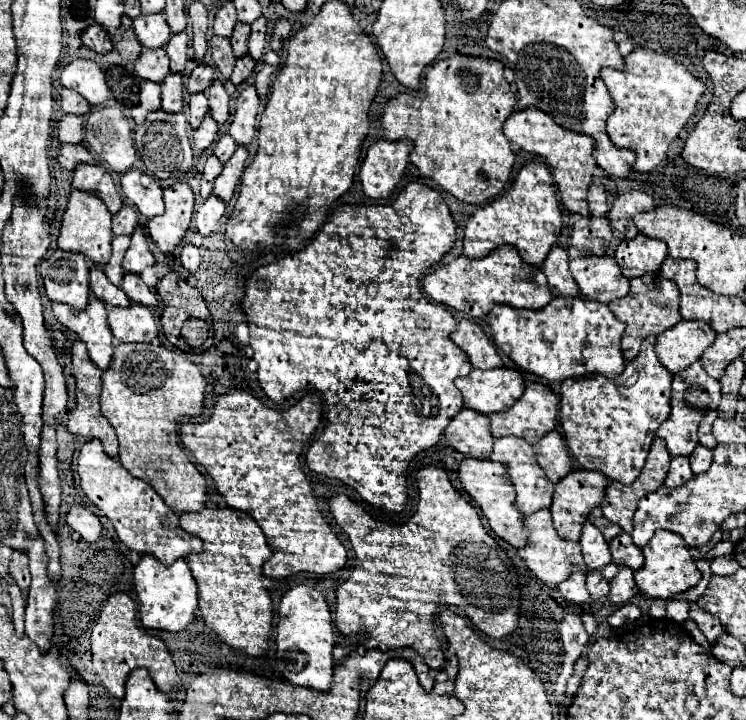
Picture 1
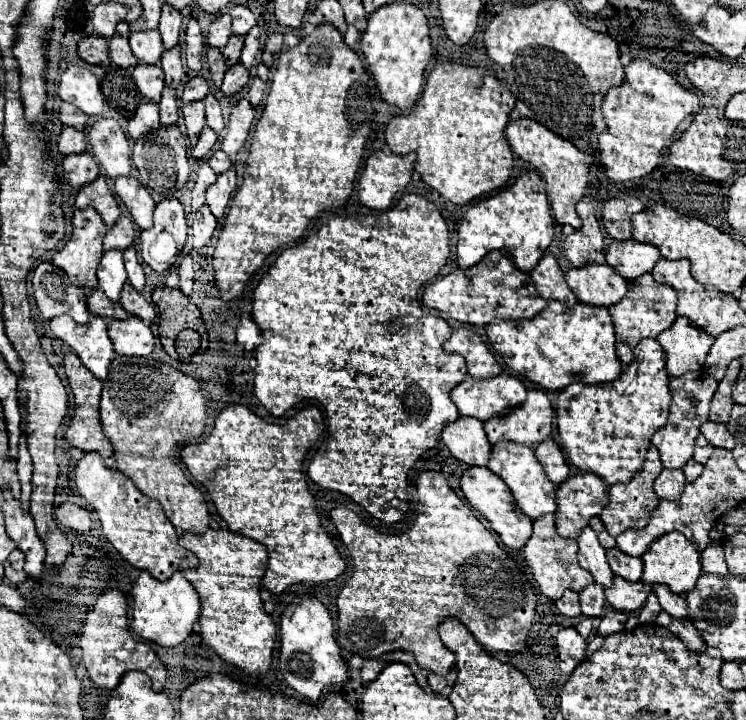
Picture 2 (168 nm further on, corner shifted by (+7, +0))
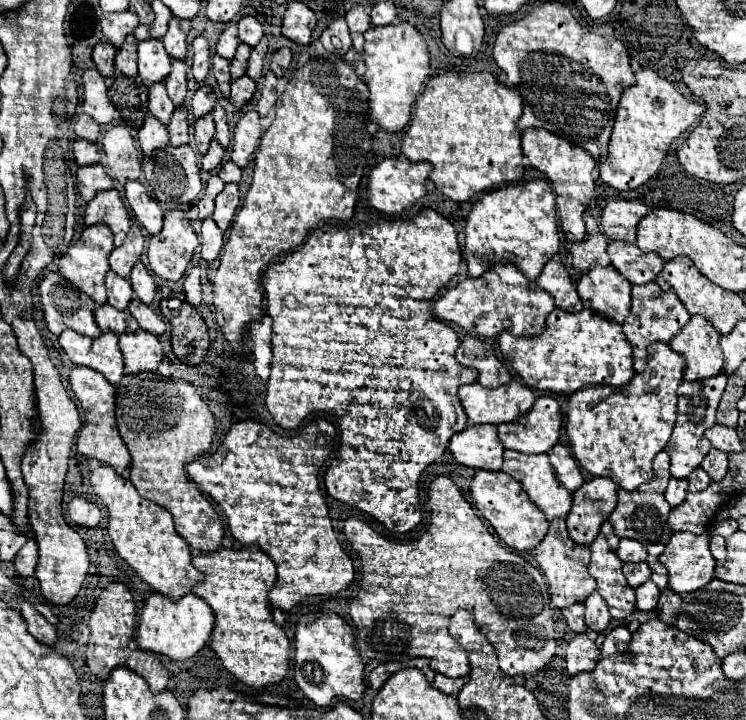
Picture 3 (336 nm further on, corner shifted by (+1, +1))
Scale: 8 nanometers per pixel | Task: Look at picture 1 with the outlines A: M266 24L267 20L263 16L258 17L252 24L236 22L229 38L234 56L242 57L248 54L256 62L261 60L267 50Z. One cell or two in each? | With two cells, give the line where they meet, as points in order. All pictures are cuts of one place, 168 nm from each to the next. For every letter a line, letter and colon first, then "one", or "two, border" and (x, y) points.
A: two, border (251, 24), (246, 44), (248, 53)

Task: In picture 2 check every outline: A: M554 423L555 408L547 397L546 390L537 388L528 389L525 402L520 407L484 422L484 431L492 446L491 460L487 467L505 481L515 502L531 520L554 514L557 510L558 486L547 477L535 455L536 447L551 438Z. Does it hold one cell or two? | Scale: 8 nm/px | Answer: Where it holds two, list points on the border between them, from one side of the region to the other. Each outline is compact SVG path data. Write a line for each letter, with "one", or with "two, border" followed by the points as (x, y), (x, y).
A: two, border (491, 445), (504, 440), (530, 446), (534, 450)

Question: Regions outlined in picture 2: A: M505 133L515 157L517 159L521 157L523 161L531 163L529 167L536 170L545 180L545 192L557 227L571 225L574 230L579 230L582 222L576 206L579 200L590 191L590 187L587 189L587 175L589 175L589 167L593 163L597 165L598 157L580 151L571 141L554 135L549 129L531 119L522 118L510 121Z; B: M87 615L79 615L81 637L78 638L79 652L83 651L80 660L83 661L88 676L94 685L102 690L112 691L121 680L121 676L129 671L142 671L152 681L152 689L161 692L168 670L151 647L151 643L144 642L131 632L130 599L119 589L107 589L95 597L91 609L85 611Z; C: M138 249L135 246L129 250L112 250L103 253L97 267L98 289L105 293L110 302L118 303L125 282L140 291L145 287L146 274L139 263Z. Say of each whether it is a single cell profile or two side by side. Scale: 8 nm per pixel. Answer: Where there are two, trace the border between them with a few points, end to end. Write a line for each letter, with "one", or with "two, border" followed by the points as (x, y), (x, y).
A: one
B: one
C: two, border (124, 252), (123, 267), (128, 281)

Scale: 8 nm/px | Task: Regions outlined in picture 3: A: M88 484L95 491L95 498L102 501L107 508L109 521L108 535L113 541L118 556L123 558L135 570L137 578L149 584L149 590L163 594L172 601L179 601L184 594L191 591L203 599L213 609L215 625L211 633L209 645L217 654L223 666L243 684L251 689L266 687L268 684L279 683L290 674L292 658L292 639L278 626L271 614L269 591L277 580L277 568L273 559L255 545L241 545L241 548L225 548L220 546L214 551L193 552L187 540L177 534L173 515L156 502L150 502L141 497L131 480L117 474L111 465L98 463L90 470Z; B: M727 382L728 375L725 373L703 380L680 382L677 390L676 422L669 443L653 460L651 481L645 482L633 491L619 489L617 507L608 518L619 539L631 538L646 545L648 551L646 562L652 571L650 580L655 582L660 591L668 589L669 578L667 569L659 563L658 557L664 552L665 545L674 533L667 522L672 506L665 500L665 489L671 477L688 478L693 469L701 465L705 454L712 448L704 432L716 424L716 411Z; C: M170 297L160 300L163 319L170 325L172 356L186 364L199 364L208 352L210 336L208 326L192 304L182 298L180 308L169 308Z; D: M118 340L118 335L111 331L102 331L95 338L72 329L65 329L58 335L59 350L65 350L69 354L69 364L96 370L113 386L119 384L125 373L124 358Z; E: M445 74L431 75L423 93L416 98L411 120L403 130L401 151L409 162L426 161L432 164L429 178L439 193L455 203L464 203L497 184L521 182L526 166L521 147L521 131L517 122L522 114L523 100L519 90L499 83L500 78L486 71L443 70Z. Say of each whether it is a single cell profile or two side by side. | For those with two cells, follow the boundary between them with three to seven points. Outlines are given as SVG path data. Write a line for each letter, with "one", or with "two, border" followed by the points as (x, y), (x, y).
A: two, border (193, 552), (191, 554), (192, 565), (203, 574), (203, 578), (192, 590)
B: two, border (664, 450), (669, 456), (669, 473), (672, 476)
C: one
D: one
E: one

